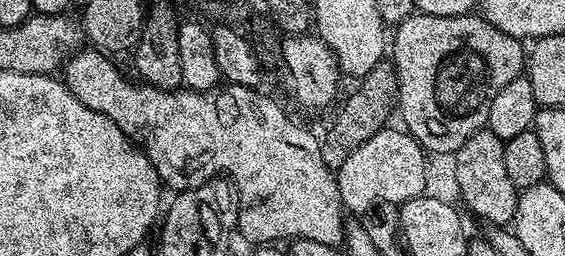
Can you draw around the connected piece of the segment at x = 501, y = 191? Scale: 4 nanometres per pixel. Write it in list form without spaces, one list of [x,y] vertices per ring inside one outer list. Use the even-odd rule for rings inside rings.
[[[488,128],[475,132],[452,155],[453,174],[457,177],[457,190],[465,201],[465,206],[473,214],[478,214],[493,228],[505,228],[515,216],[519,191],[511,184],[511,176],[507,176],[507,168],[503,161],[506,139],[495,136]]]

